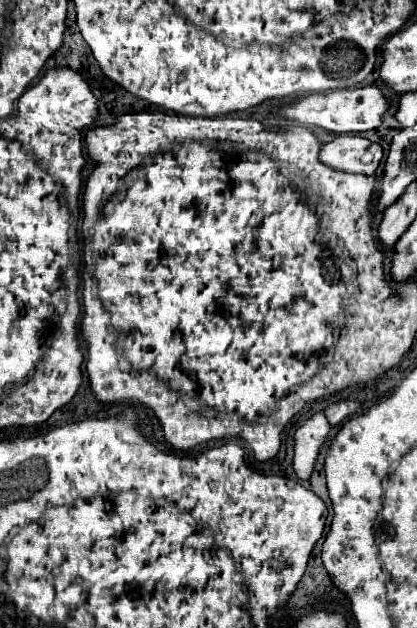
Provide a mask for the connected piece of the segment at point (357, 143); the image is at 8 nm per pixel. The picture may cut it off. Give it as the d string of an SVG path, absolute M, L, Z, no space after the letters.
M340 134L320 150L320 160L338 170L374 174L382 160L382 146L362 136Z

